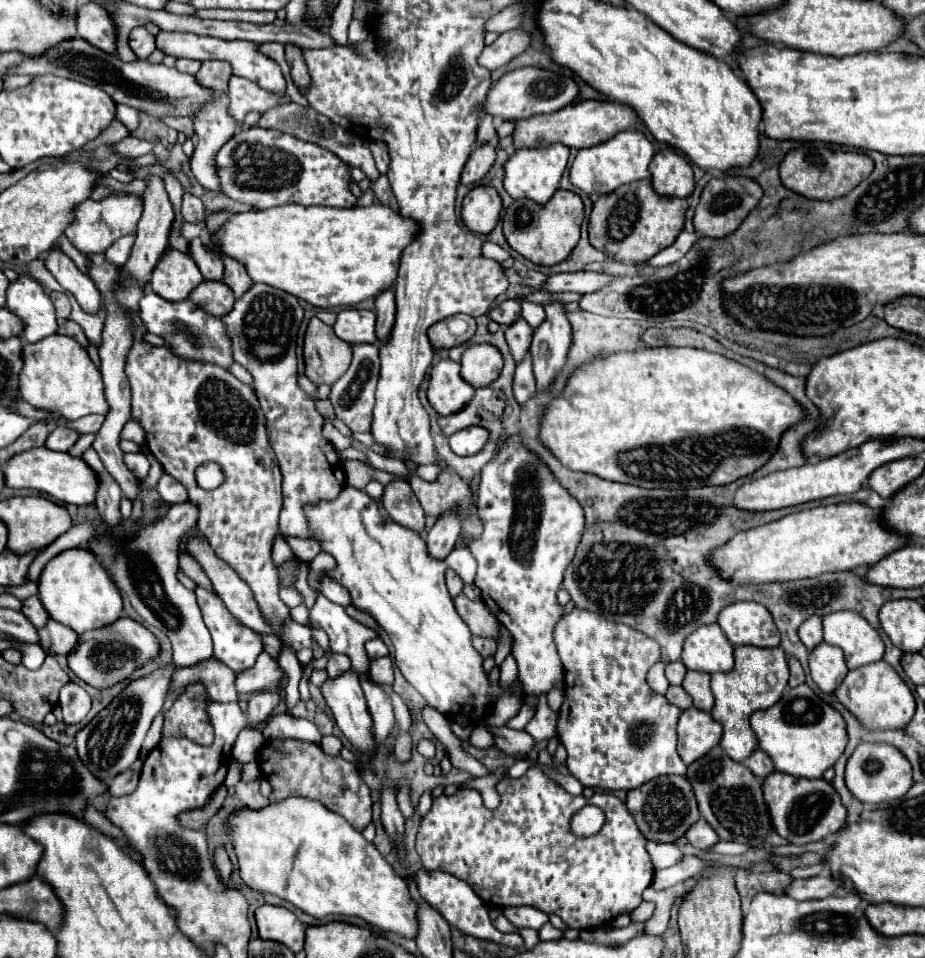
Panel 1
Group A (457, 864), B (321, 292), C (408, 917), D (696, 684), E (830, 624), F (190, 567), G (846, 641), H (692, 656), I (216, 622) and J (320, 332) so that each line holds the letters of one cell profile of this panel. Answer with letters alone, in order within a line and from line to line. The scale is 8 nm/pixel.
A
B
C
D
E G
F
H
I
J

